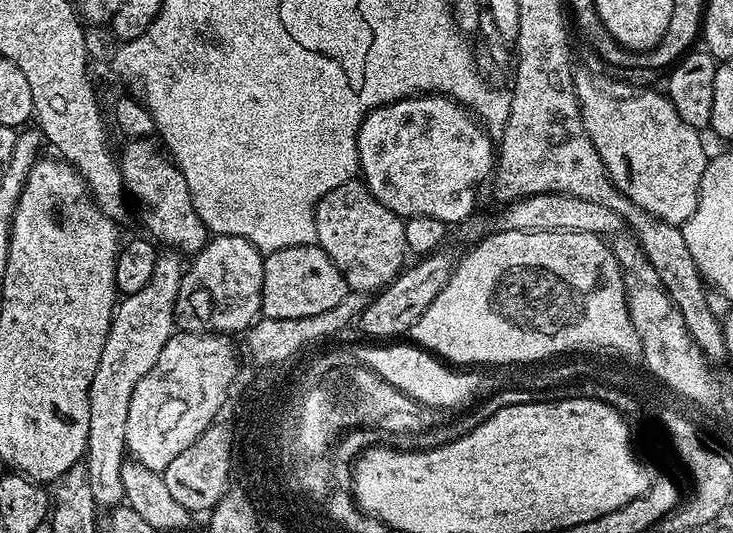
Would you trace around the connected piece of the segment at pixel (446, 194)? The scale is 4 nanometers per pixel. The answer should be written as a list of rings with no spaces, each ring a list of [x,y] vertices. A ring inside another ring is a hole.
[[[417,94],[375,108],[362,122],[358,142],[360,171],[365,184],[396,216],[438,218],[443,224],[459,226],[473,215],[476,187],[494,172],[494,140],[488,129],[451,96]]]

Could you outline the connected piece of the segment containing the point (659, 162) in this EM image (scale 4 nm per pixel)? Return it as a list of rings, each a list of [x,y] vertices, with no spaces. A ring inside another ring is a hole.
[[[577,71],[576,97],[580,103],[582,126],[594,142],[594,150],[602,158],[610,178],[616,188],[634,202],[634,206],[642,206],[654,218],[665,220],[671,224],[682,226],[694,214],[696,199],[700,197],[702,174],[710,156],[704,153],[704,144],[700,141],[701,133],[694,126],[686,126],[678,110],[669,102],[667,95],[660,92],[636,92],[633,96],[615,96],[604,88],[599,88],[584,72]]]

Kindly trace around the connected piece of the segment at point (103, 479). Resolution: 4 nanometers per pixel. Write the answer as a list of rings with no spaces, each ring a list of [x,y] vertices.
[[[174,250],[161,251],[155,260],[150,281],[138,293],[123,297],[112,316],[102,357],[91,380],[90,434],[84,463],[87,466],[87,482],[99,509],[117,507],[123,500],[121,466],[126,461],[125,432],[129,417],[130,398],[134,388],[150,367],[154,366],[169,338],[175,333],[175,308],[178,286],[184,273],[181,255]]]

